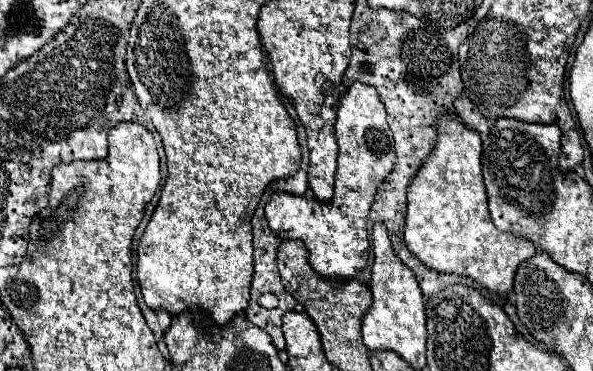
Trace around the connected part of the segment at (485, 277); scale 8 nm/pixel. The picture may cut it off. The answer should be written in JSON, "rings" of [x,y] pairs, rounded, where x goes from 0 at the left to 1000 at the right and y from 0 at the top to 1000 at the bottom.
{"rings":[[[740,307],[737,318],[737,388],[686,507],[686,582],[683,582],[683,658],[713,701],[717,717],[737,733],[767,733],[808,760],[821,782],[858,792],[865,776],[868,722],[902,685],[902,663],[885,636],[841,625],[828,598],[821,566],[821,528],[811,469],[811,372],[808,356],[788,350],[767,307]]]}

